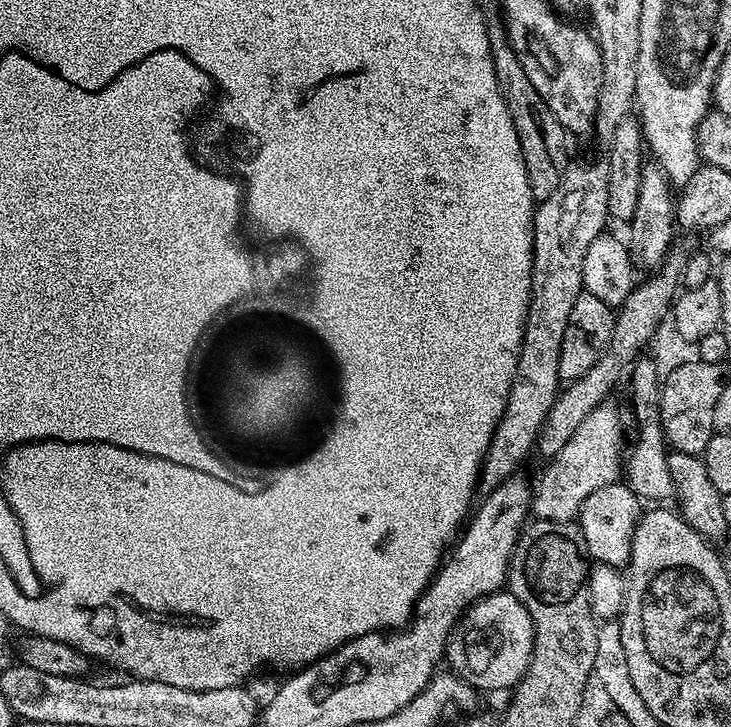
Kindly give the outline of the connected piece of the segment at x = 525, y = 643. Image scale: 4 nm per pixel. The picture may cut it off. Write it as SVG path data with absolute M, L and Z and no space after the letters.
M501 590L483 596L481 600L477 600L466 609L460 618L458 627L452 633L450 643L444 647L444 654L449 661L452 659L451 671L461 680L466 681L471 688L477 689L481 693L500 692L503 688L515 689L519 684L528 668L528 663L532 660L533 642L532 619L526 606L522 606L522 602L518 602L518 598L514 598L511 592Z

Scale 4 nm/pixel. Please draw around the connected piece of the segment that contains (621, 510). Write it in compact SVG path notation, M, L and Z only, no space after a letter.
M624 482L602 486L602 490L594 490L594 494L582 502L578 517L580 533L584 539L584 548L595 563L608 564L619 570L627 565L632 553L636 523L642 515L640 504L642 505L641 497Z

